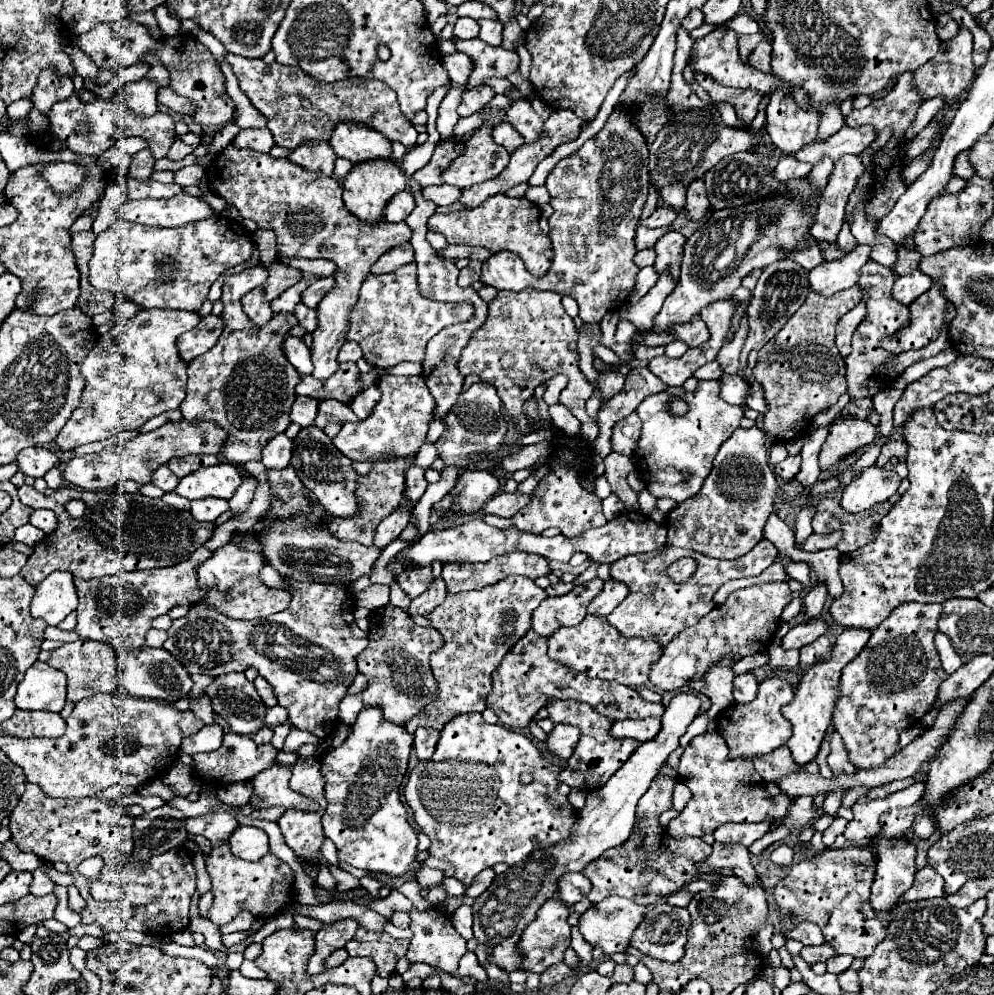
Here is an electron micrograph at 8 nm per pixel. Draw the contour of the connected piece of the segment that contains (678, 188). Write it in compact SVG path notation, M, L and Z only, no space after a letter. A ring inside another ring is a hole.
M671 184L671 186L665 186L661 188L661 198L665 204L673 206L675 210L683 210L685 206L685 186L683 184Z

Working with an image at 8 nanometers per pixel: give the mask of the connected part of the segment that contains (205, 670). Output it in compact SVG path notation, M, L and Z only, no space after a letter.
M289 582L295 586L289 608L265 620L233 620L205 604L191 606L187 616L173 620L163 648L191 674L221 676L255 668L271 684L279 706L289 712L291 726L313 732L323 740L337 724L339 702L357 674L355 658L367 648L369 640L355 624L355 602L345 588Z

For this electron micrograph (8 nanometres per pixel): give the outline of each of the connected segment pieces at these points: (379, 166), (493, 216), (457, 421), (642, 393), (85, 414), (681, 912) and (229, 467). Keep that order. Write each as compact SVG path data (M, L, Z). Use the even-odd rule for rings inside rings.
M375 158L365 160L361 164L353 164L349 174L343 180L343 202L349 212L353 212L363 222L377 222L381 218L381 208L385 206L385 200L389 196L401 192L407 186L407 178L403 176L403 170L389 158Z
M495 194L473 210L459 210L455 214L433 214L427 222L427 228L443 234L449 244L479 244L489 248L491 252L511 250L519 254L531 274L543 276L551 266L553 248L551 240L539 230L539 216L539 206L533 204L527 196L511 198L507 194Z
M481 380L473 384L467 392L459 394L457 404L445 416L447 432L437 440L439 458L443 458L449 466L465 466L467 462L475 460L473 454L497 452L503 446L507 434L507 422L501 414L501 398L493 384Z
M631 368L631 372L625 378L625 386L621 392L605 400L597 412L597 424L599 424L599 436L593 442L595 452L605 458L605 454L611 452L611 428L617 420L629 416L637 404L641 404L647 396L663 392L667 386L649 370L649 368Z
M151 308L139 310L127 322L99 336L81 364L81 376L87 382L81 402L55 438L59 450L71 452L77 446L107 440L125 430L139 430L149 418L177 410L187 386L187 364L179 356L177 338L199 324L199 320L201 316L195 312Z
M659 902L647 908L645 918L637 926L629 944L647 956L677 962L685 952L689 924L691 918L687 908Z
M221 462L215 466L199 468L189 476L183 476L173 492L187 500L199 500L211 496L229 500L233 492L239 488L239 484L241 484L239 468L229 462Z

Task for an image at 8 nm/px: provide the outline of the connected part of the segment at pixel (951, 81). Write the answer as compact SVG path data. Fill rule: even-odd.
M959 28L959 32L951 40L941 42L939 54L933 56L933 60L929 60L927 64L923 64L921 68L915 70L915 82L917 82L917 90L921 92L921 96L923 98L945 96L945 104L957 100L959 94L973 80L975 66L973 66L973 60L971 60L971 50L973 50L973 36L967 28Z

